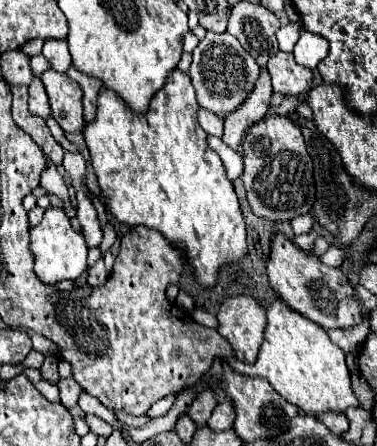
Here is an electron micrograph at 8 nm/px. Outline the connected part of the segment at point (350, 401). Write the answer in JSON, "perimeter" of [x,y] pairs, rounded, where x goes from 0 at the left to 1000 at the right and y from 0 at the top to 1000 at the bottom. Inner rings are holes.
{"perimeter":[[[740,668],[708,682],[708,735],[687,798],[671,816],[607,803],[613,825],[655,843],[703,843],[714,861],[772,906],[809,928],[851,924],[915,924],[926,910],[952,910],[931,874],[926,830],[915,816],[915,789],[883,771],[851,731],[820,722],[809,709],[777,700]]]}

